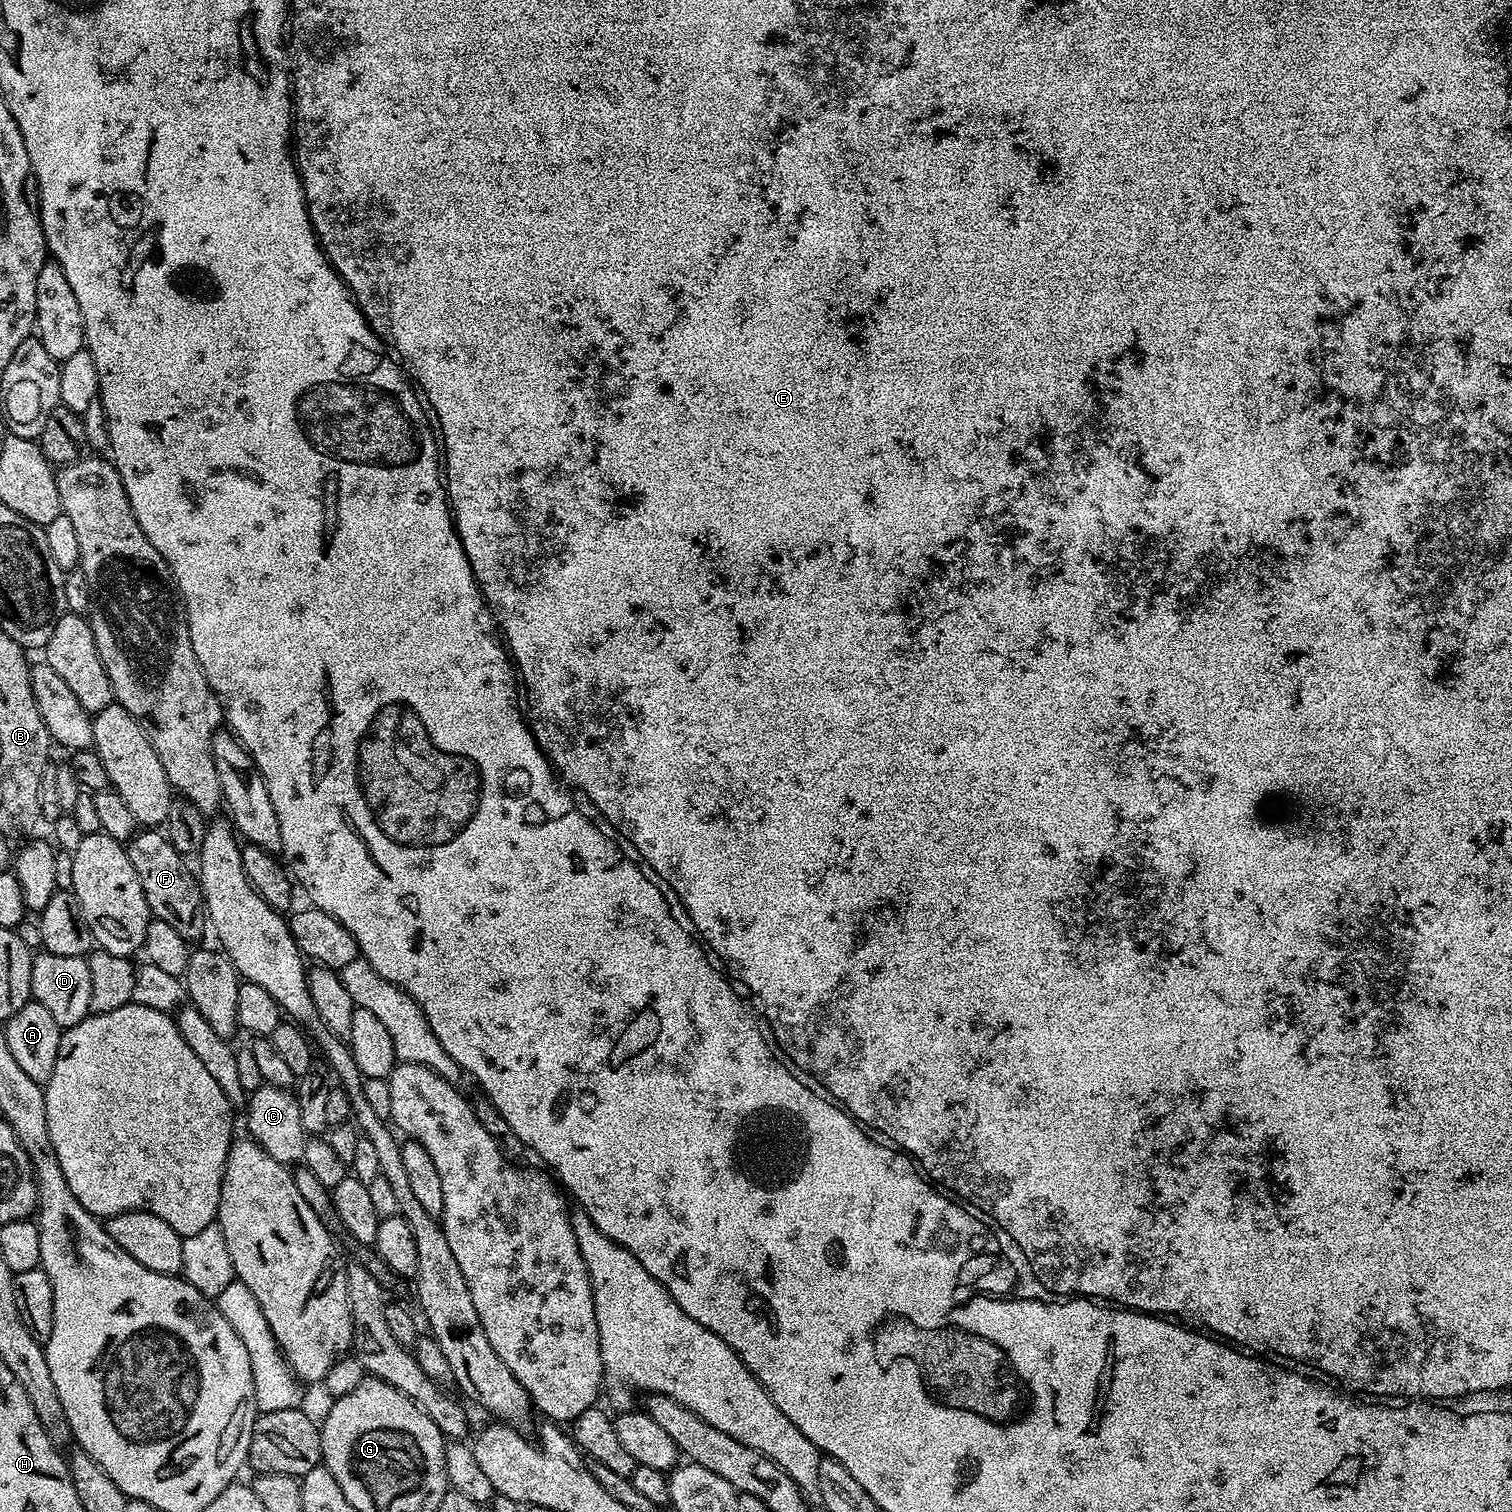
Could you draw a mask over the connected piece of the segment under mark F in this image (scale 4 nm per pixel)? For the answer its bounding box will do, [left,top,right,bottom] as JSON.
[127,830,206,942]

